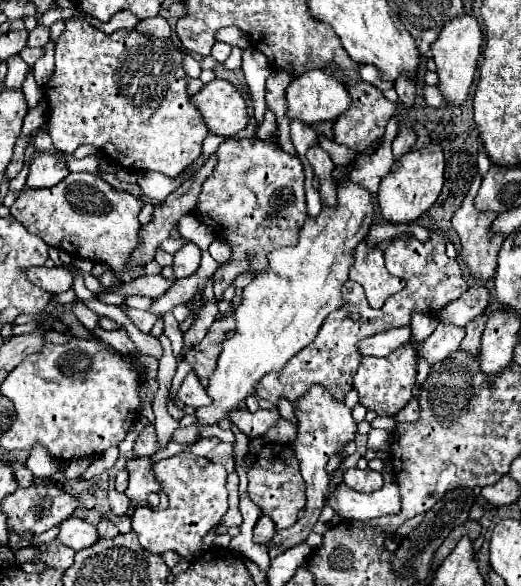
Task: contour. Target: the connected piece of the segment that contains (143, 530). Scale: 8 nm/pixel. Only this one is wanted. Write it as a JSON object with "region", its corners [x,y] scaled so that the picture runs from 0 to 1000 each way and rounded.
{"region":[[[357,768],[338,778],[296,788],[296,812],[303,812],[303,823],[319,836],[322,867],[261,867],[253,881],[253,901],[265,911],[269,928],[288,945],[315,945],[319,939],[334,939],[345,949],[369,956],[369,945],[395,939],[388,918],[403,901],[422,891],[422,884],[438,870],[434,799]]]}

